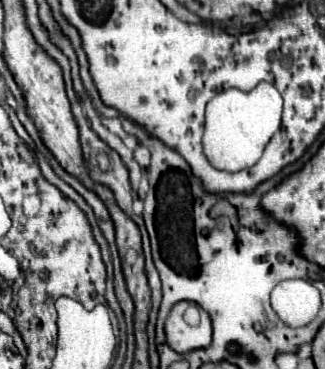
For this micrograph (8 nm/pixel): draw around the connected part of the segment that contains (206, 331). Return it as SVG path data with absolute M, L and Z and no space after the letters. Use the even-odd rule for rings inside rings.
M180 301L172 307L172 311L170 311L170 315L168 315L168 319L166 319L166 343L174 349L174 351L178 351L178 353L188 353L188 351L194 351L194 349L202 349L202 347L208 347L210 345L210 341L212 341L212 325L210 325L210 317L208 317L208 313L204 311L197 303L196 304L200 308L200 320L197 325L190 325L186 321L184 321L184 311L186 311L190 304L193 302L189 301Z

